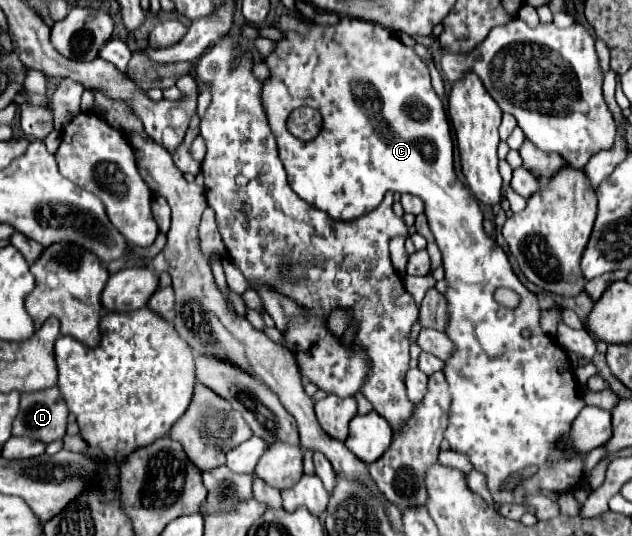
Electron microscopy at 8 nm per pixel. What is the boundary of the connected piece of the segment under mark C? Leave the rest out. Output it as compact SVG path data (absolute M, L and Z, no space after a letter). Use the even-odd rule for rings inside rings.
M282 16L276 26L286 34L286 38L278 42L274 54L266 58L272 76L264 82L262 100L292 190L304 202L316 206L338 222L350 222L376 210L388 190L414 194L424 200L424 214L428 216L430 230L442 252L442 266L446 272L444 280L448 282L446 334L454 344L454 352L444 362L442 372L452 394L448 428L444 432L450 448L464 454L474 470L486 476L488 490L496 504L526 504L524 496L536 494L538 490L552 490L558 494L572 492L572 488L582 480L586 454L576 450L558 450L558 442L568 434L572 422L586 406L580 398L574 366L556 338L542 330L542 310L536 294L518 280L506 252L484 232L484 216L476 198L472 198L470 190L464 188L454 174L450 124L444 104L430 84L426 64L412 48L404 46L380 24L342 18L336 26L318 26L314 22L300 22L294 16ZM300 106L316 108L322 114L322 130L310 142L294 138L286 128L290 112ZM502 286L520 294L520 306L516 310L504 308L494 300L494 292ZM524 328L532 330L530 338L522 338L520 332ZM532 464L538 466L538 472L532 478L524 480L514 492L502 492L502 482L510 474Z

